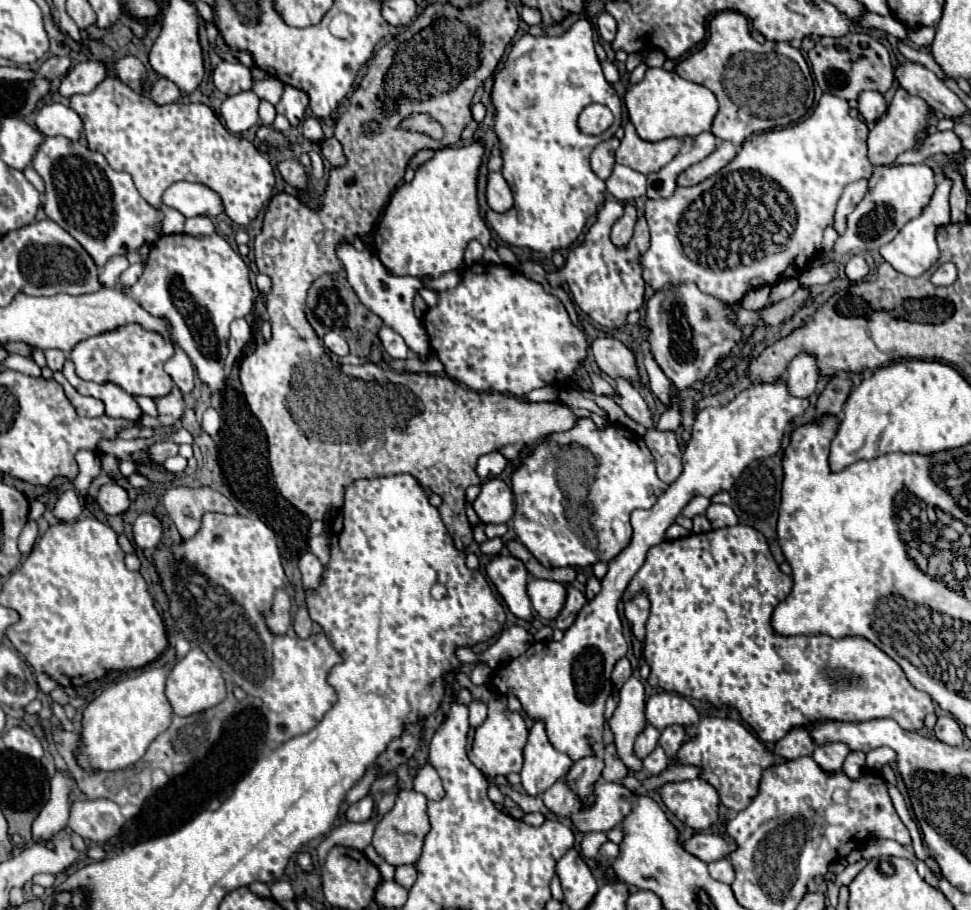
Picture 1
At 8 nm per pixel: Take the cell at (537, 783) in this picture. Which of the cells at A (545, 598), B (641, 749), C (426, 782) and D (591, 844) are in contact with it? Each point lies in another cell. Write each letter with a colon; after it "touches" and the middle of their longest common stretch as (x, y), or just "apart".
A: apart
B: apart
C: apart
D: apart

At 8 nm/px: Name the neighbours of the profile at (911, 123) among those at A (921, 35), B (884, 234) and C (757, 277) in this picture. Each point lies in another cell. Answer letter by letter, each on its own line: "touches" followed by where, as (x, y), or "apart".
A: apart
B: touches (883, 164)
C: touches (866, 148)

